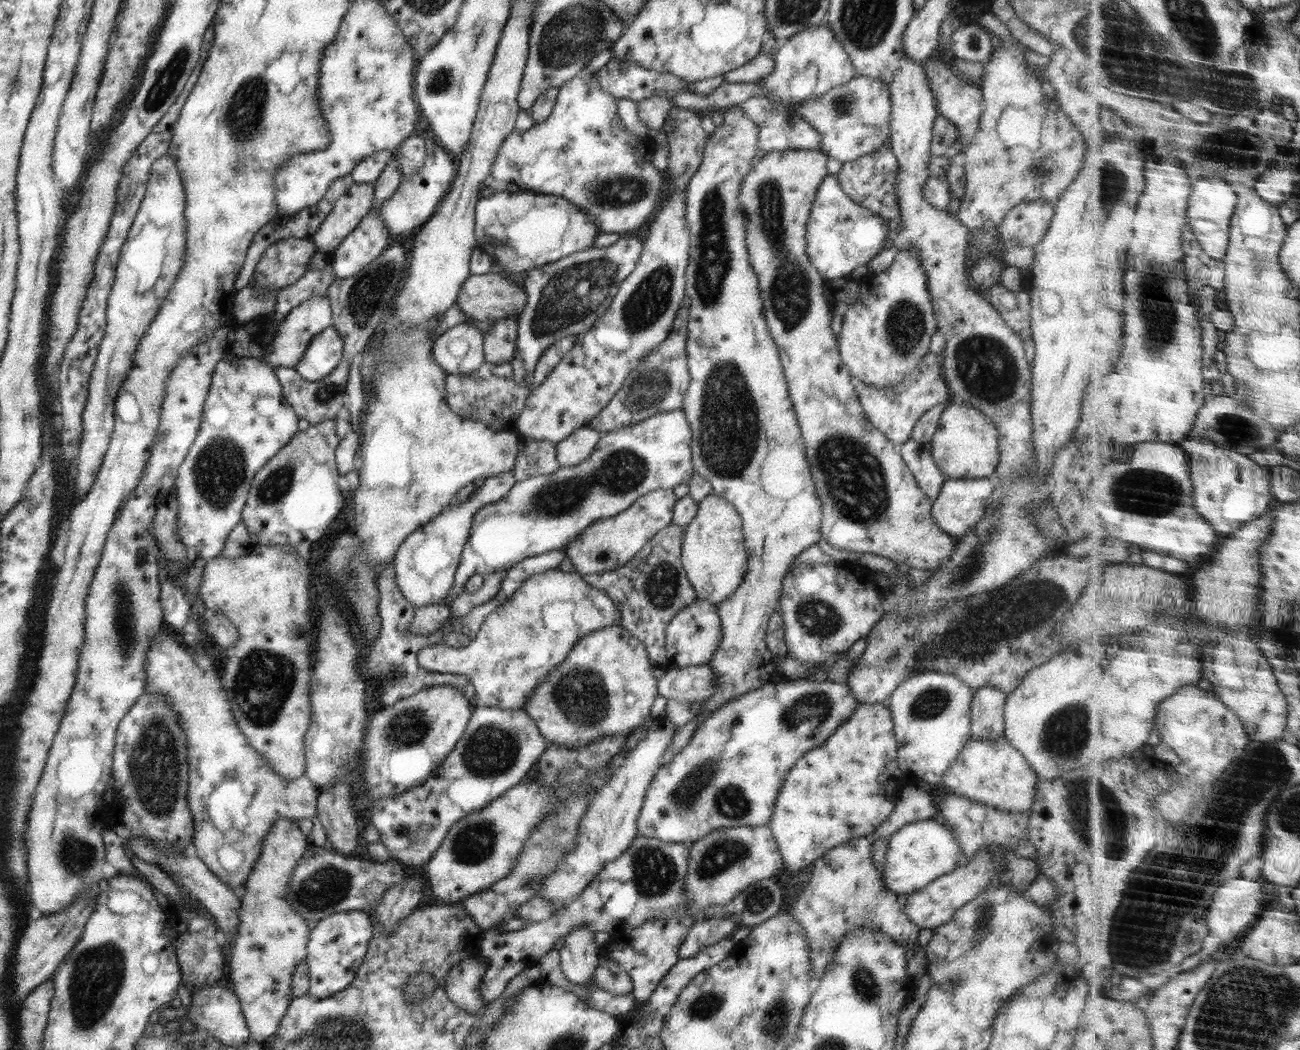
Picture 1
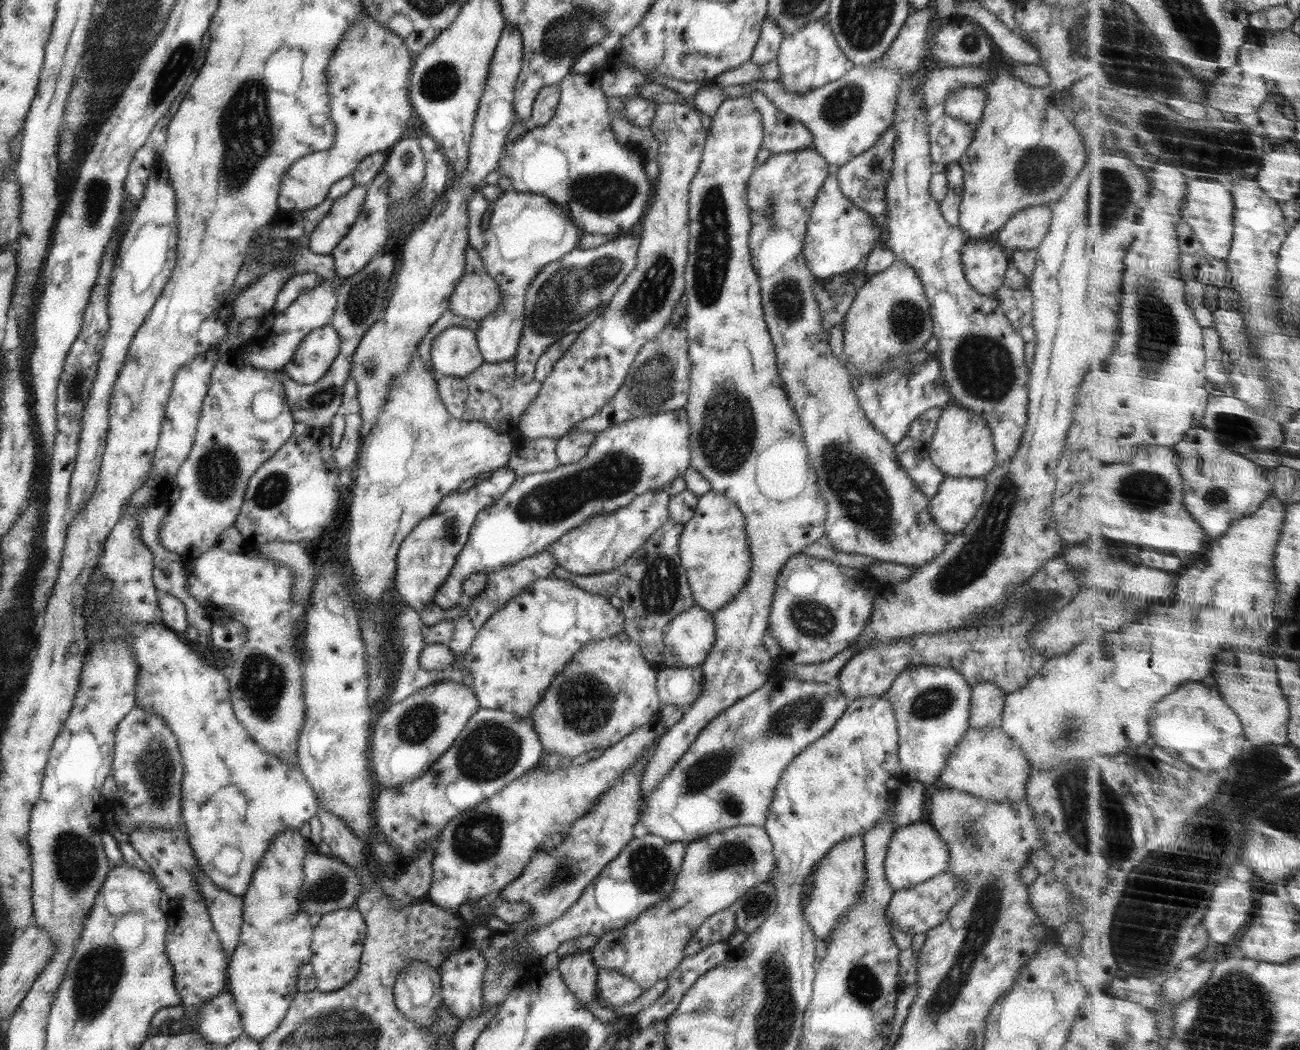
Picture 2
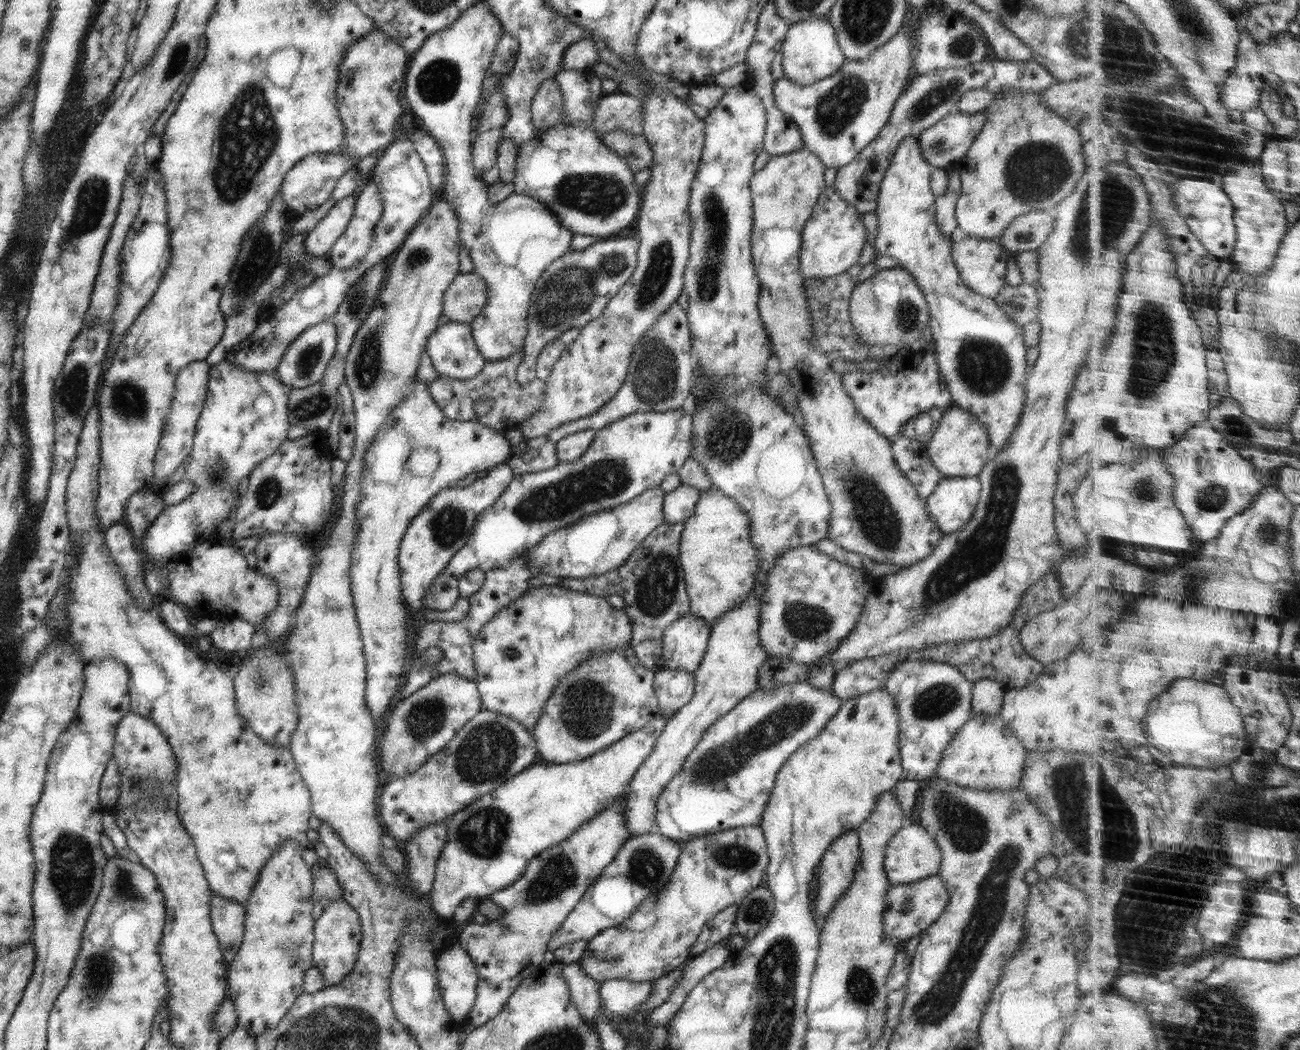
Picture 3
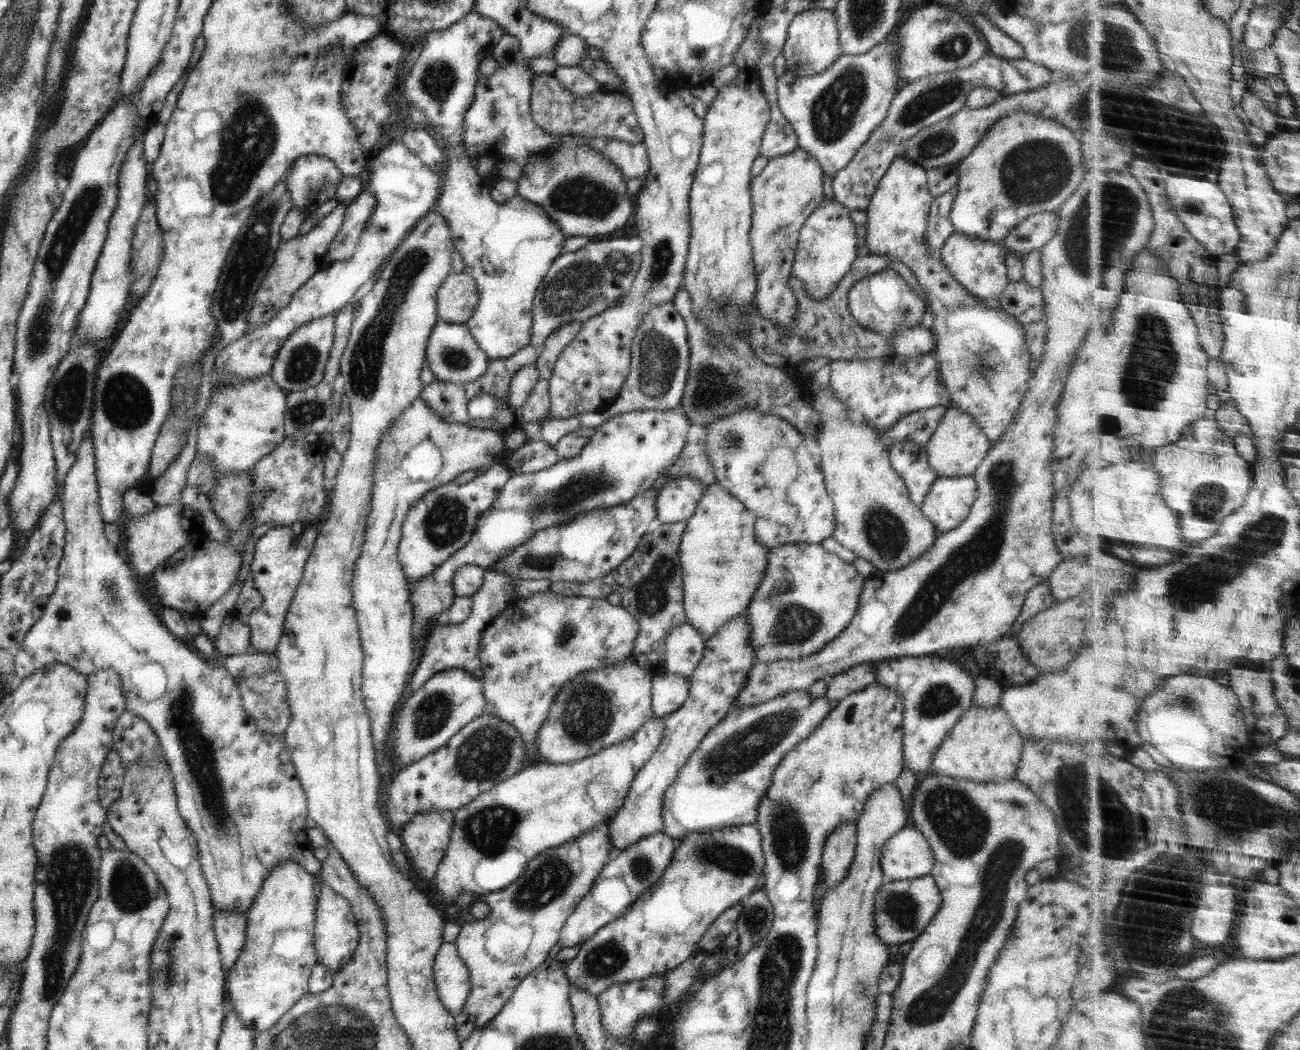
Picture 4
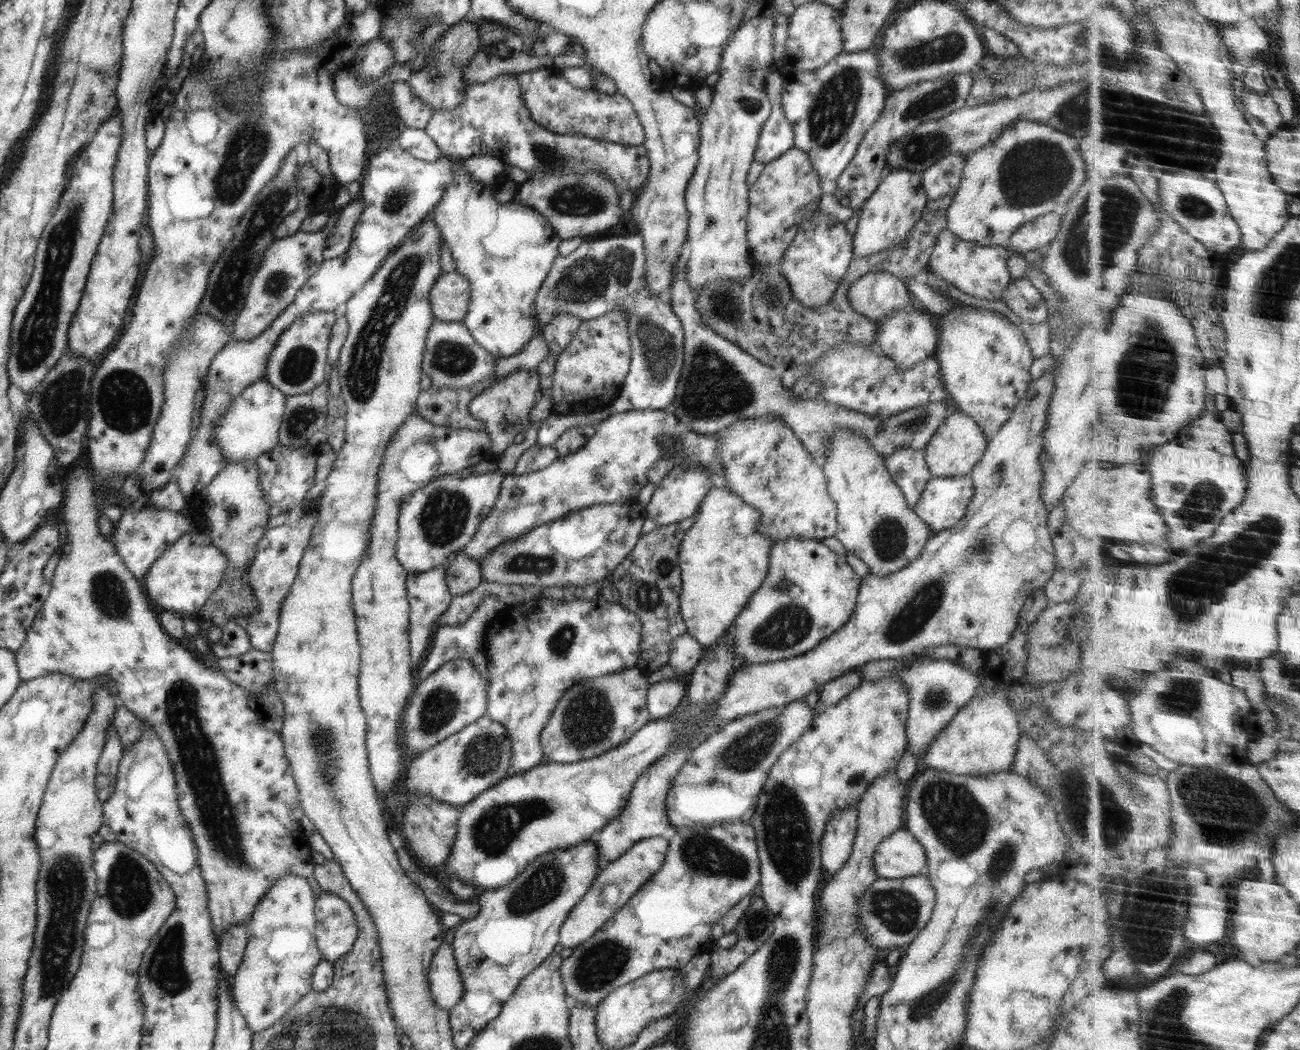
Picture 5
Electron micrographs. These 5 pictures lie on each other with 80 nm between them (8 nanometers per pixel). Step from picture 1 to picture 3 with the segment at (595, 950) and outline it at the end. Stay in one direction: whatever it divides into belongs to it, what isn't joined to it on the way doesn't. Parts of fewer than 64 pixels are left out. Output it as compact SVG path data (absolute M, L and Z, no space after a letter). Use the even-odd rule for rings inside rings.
M576 961L567 964L562 973L569 986L570 1000L584 1016L583 1019L596 1028L596 1018L599 1016L599 1011L603 1010L599 995L600 983L590 978Z

